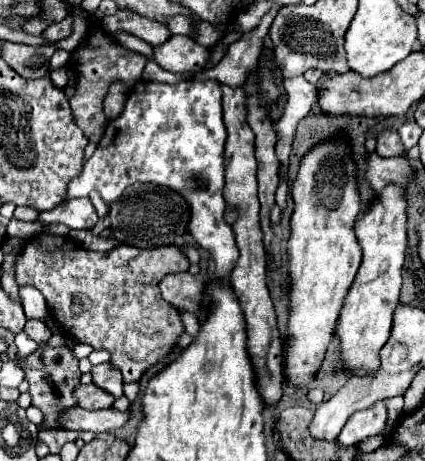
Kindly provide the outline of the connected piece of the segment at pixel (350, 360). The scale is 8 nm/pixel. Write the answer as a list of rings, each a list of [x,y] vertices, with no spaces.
[[[387,186],[377,194],[369,212],[361,214],[355,232],[363,248],[363,262],[359,272],[345,296],[341,316],[337,320],[337,334],[341,338],[341,356],[347,368],[367,372],[379,366],[379,348],[389,338],[395,306],[399,304],[401,290],[401,268],[407,246],[407,202],[405,190],[399,186]]]

